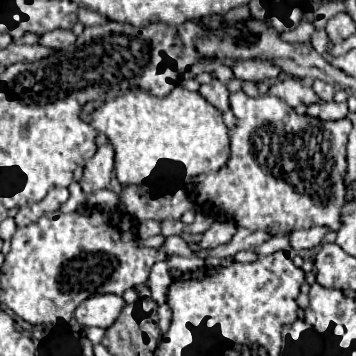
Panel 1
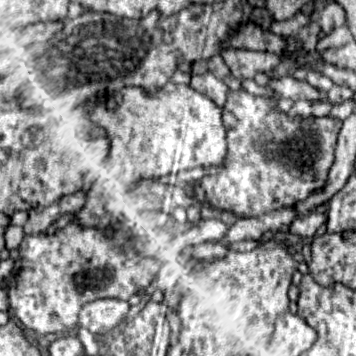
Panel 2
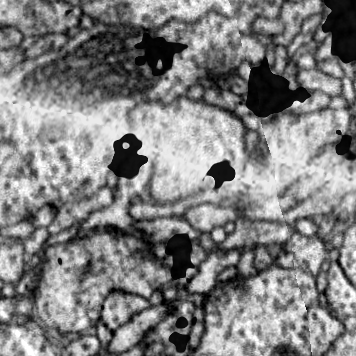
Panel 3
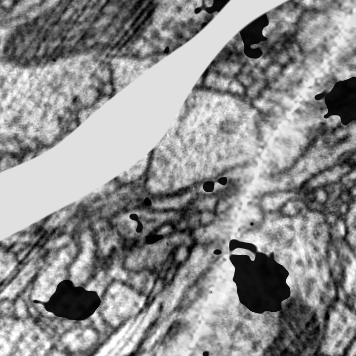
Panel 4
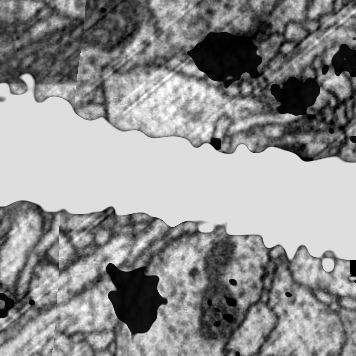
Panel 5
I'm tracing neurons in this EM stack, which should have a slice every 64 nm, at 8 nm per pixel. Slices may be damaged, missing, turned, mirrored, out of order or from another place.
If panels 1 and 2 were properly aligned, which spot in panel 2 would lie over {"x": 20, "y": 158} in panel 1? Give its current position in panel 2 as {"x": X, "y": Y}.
{"x": 27, "y": 166}

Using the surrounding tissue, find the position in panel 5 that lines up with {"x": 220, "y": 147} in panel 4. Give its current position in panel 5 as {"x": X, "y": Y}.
{"x": 179, "y": 126}

